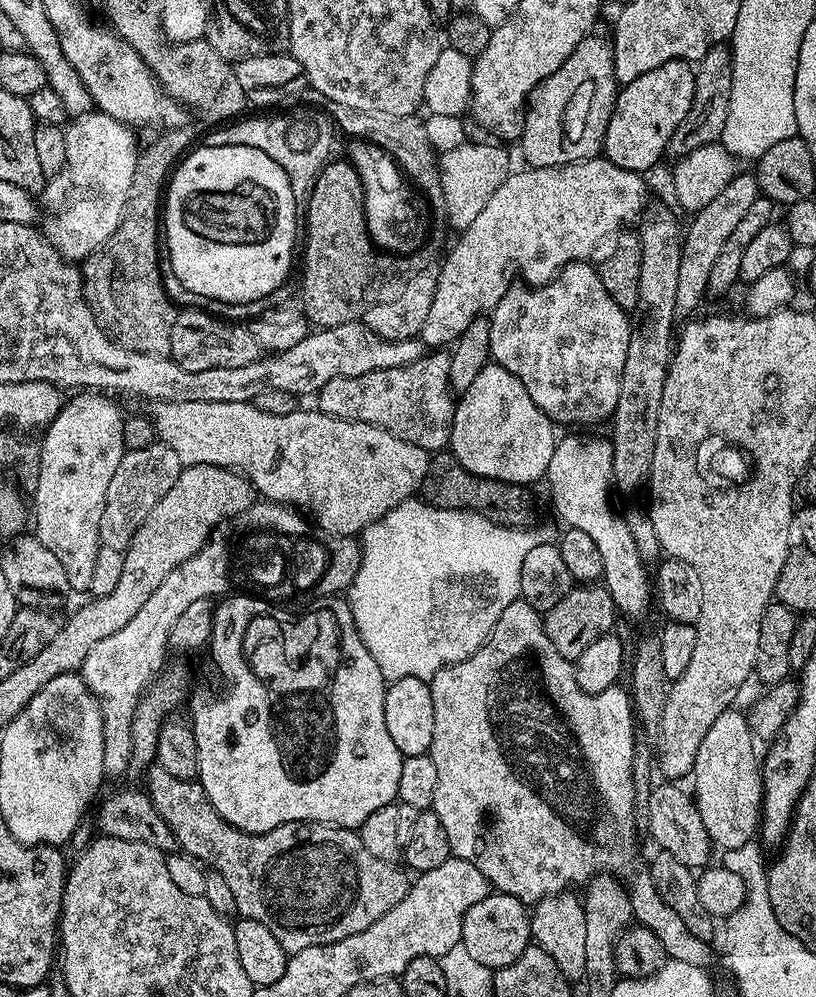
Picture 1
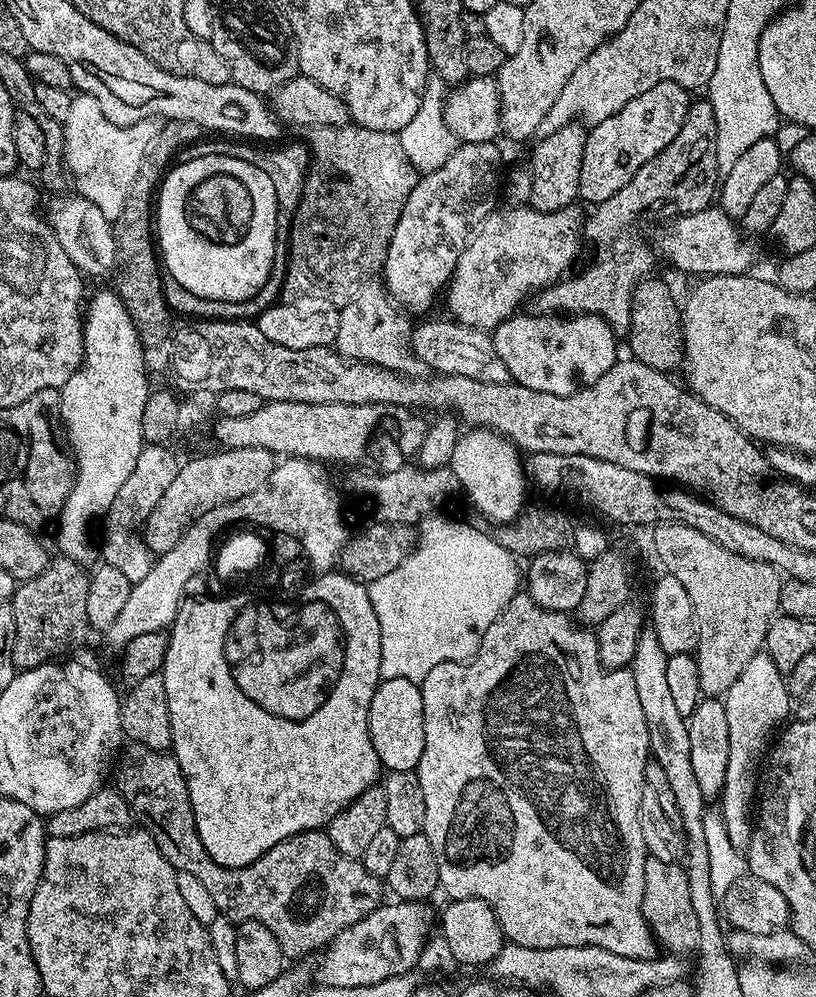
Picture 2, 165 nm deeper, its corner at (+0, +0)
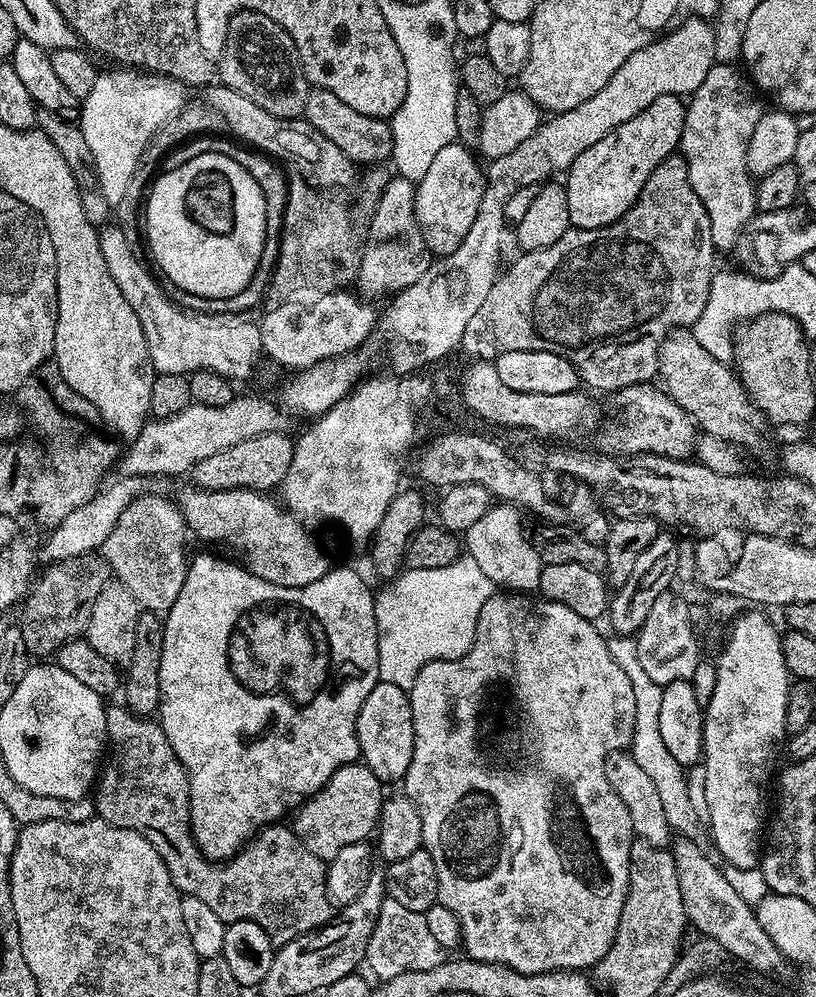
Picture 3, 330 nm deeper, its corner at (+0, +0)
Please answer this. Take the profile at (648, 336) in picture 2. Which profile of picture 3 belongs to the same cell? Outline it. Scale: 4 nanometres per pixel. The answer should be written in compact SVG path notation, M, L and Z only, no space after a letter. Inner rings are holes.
M677 330L664 339L658 350L658 366L658 376L661 381L664 379L662 384L668 397L692 417L701 433L724 440L745 453L748 451L764 464L770 463L775 456L777 459L778 448L776 452L768 417L753 402L735 371L714 358L698 342L692 330Z

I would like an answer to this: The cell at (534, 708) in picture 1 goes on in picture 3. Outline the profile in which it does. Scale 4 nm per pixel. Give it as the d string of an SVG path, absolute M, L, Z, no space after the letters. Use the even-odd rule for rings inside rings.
M497 591L482 606L482 614L478 614L478 626L476 637L470 646L470 650L462 658L457 660L435 660L422 670L418 670L418 678L414 678L414 686L407 689L410 710L412 711L412 725L414 726L414 754L410 758L410 770L406 770L402 781L403 795L408 796L418 806L418 814L422 818L423 847L428 849L430 858L434 858L434 870L438 870L438 903L446 906L458 918L462 930L462 948L467 959L481 960L487 964L502 964L505 968L512 968L515 972L530 974L542 974L543 972L562 972L565 970L588 970L596 965L610 950L614 942L614 934L618 930L618 918L622 918L622 906L626 902L628 883L630 882L630 846L634 839L630 814L626 806L622 806L622 798L614 794L610 782L606 782L606 770L604 758L612 752L627 749L632 743L634 734L634 686L630 686L630 678L626 678L626 670L614 662L614 658L608 649L608 641L605 633L596 629L593 621L582 618L582 614L574 614L567 606L562 606L553 600L537 598L532 594L509 594L507 591Z

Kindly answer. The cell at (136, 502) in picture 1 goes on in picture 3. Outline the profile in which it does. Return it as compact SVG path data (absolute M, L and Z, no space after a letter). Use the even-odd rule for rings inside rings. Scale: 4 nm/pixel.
M141 494L118 514L114 528L104 539L102 555L111 575L126 586L146 612L166 614L186 582L190 552L184 549L184 536L189 535L184 514L175 503L160 496Z

